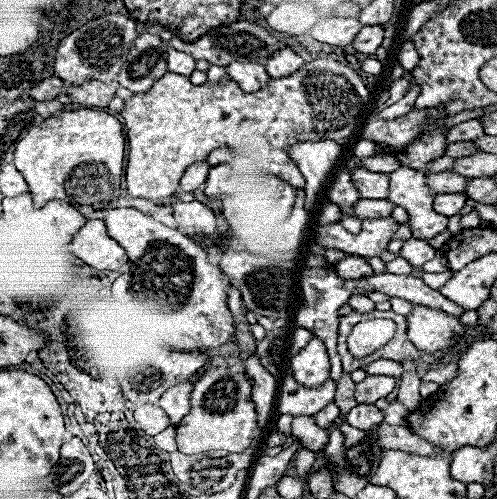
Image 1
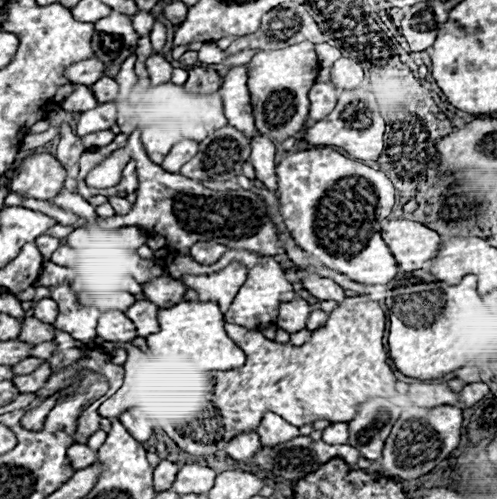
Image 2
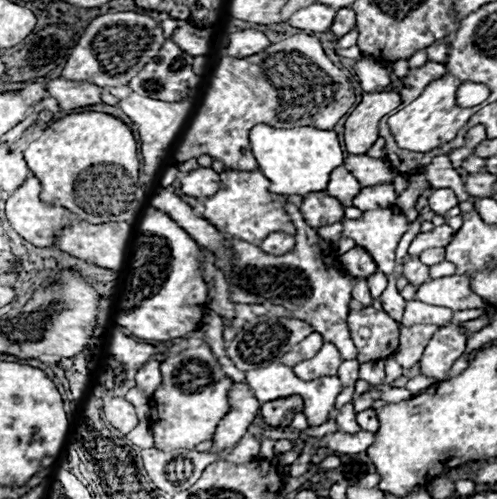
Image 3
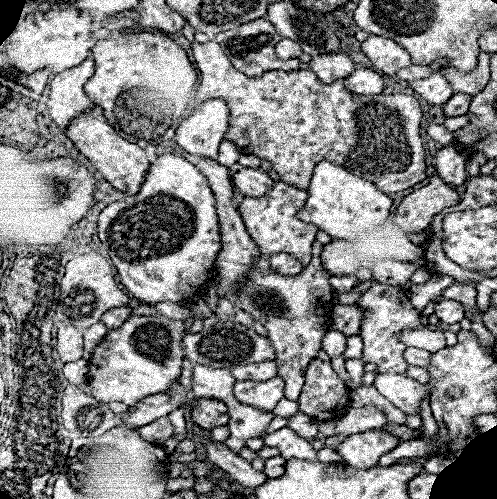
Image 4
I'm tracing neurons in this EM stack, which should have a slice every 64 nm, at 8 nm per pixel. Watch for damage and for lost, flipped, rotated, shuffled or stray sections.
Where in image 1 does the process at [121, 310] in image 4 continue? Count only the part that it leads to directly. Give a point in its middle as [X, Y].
[177, 401]

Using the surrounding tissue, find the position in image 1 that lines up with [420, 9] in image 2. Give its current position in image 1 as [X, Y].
[71, 479]

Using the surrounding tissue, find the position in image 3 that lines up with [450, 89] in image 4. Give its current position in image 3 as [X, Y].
[331, 6]

